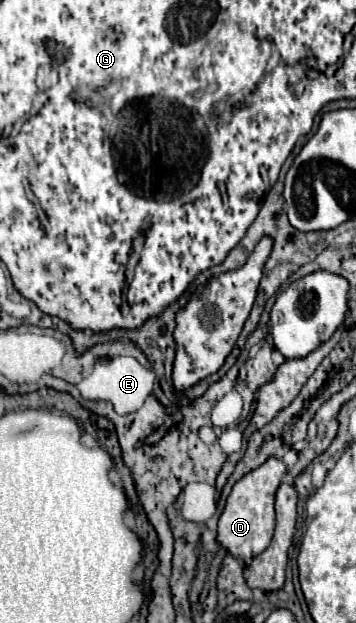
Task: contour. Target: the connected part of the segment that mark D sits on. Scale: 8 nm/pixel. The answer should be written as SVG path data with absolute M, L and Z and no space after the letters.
M268 459L258 469L246 473L236 485L232 487L226 507L218 521L218 535L216 541L236 559L250 561L252 557L260 555L272 539L272 525L274 525L274 495L286 473L286 465L282 459Z

